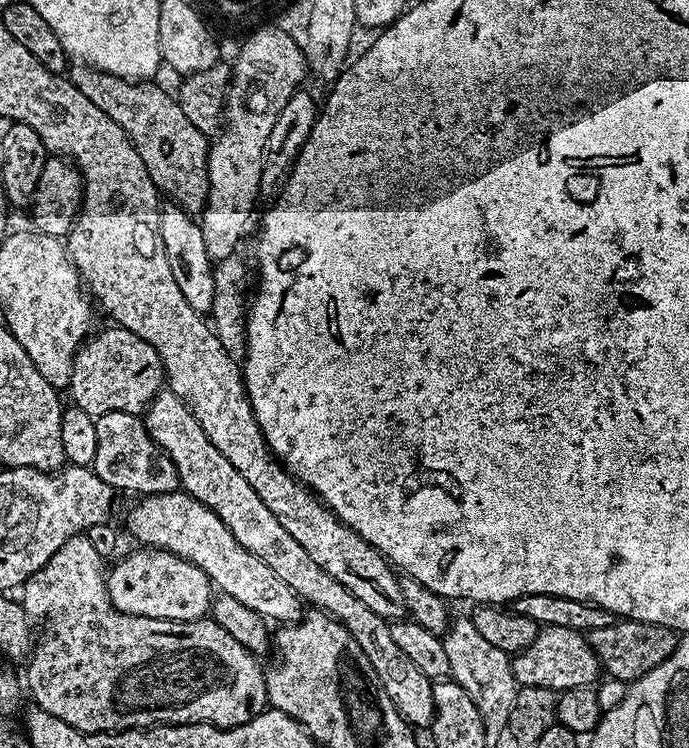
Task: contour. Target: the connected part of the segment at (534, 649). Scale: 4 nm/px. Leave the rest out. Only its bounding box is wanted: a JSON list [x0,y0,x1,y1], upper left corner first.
[512,627,601,694]

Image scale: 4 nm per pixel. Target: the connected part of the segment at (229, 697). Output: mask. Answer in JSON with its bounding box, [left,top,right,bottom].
[22,534,269,732]

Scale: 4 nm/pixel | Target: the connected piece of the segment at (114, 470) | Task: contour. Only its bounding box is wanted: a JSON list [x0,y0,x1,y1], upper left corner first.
[92,412,180,497]

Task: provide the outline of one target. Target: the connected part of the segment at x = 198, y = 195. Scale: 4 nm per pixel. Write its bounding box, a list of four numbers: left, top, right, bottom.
[70,62,210,214]

